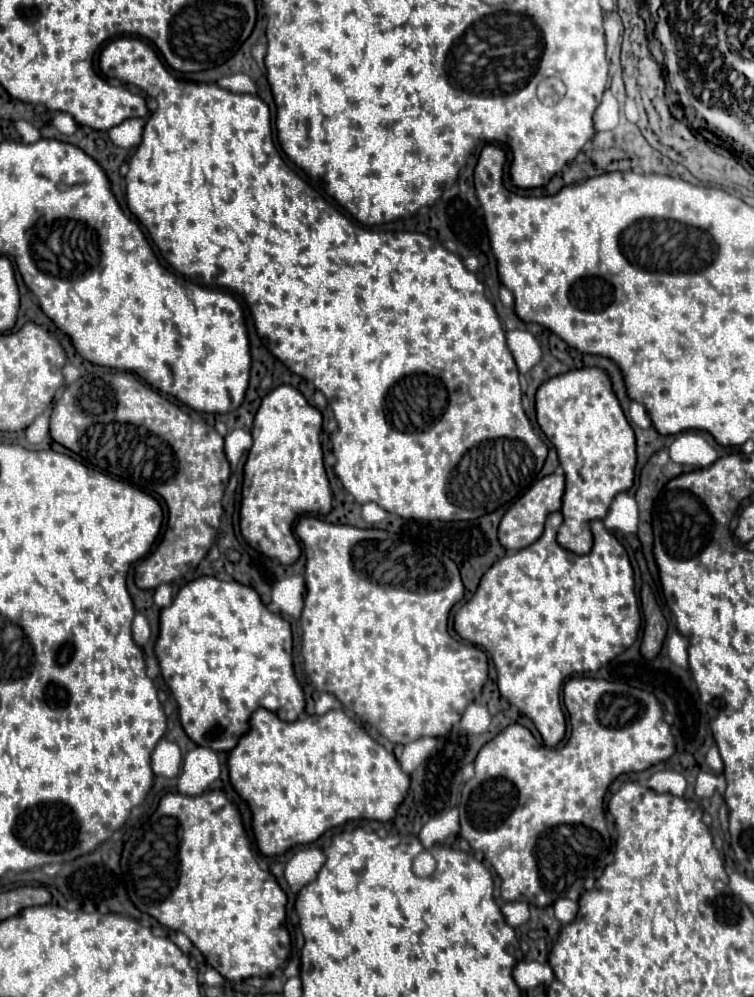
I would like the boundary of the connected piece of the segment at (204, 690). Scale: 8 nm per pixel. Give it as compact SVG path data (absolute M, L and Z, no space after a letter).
M199 577L181 587L173 603L161 609L159 615L155 655L161 665L161 675L177 701L179 721L191 741L213 751L231 751L237 745L237 739L247 731L247 719L257 707L277 713L281 721L295 721L299 713L303 713L305 699L293 673L291 649L289 623L281 615L271 613L261 603L255 589L237 581Z

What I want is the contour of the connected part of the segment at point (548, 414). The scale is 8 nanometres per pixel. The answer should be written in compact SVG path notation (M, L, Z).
M583 367L547 379L535 393L535 413L541 431L555 445L559 465L565 471L563 523L557 543L577 555L593 547L589 521L603 519L617 493L635 481L635 435L611 391L609 375L597 367Z

